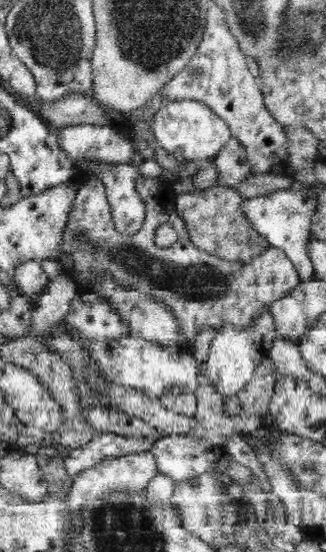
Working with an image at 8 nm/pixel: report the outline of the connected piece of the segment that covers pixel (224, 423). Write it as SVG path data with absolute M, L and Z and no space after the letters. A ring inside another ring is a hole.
M208 326L205 327L204 331L200 332L200 335L196 337L196 351L192 354L195 357L198 369L197 369L197 386L194 390L194 396L196 397L196 413L194 418L196 419L196 428L195 431L199 434L203 434L205 438L212 443L214 448L222 447L225 448L225 441L228 437L233 435L240 435L244 438L247 438L249 433L253 430L259 429L262 425L261 419L258 417L230 417L222 411L224 407L224 398L214 382L208 377L208 359L209 359L209 350L211 347L212 338L215 337L215 327Z

